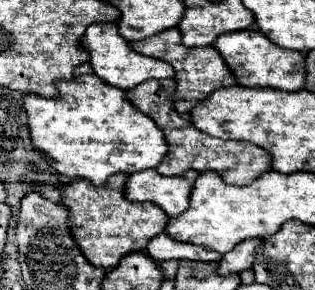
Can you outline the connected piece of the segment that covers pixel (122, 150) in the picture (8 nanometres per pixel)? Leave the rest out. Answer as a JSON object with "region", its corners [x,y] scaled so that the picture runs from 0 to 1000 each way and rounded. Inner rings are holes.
{"region":[[[257,259],[225,279],[181,279],[187,328],[175,341],[149,341],[130,328],[73,328],[73,369],[86,383],[86,438],[105,514],[124,521],[156,576],[200,610],[219,617],[276,617],[314,645],[359,597],[416,603],[429,590],[498,576],[505,548],[530,528],[530,493],[517,452],[479,417],[479,403],[435,383],[397,341],[397,314],[365,307],[327,286],[308,259]]]}

